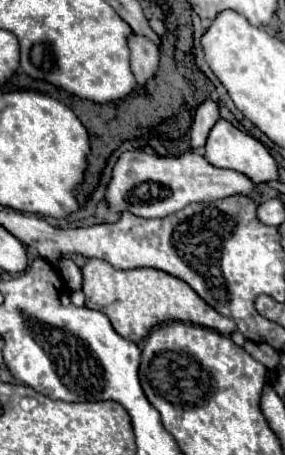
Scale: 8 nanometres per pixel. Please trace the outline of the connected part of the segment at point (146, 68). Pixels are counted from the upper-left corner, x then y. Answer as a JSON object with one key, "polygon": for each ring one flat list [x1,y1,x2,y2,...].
{"polygon":[[136,32,128,36,128,46,132,52,132,72,138,86,144,86,144,82,152,78,158,68,158,46,150,38]]}

